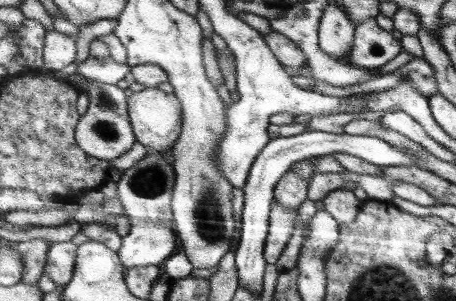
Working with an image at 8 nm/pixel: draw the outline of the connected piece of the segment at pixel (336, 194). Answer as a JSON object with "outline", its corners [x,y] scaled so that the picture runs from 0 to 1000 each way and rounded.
{"outline":[[[746,628],[726,638],[708,661],[706,698],[726,711],[743,748],[779,734],[796,671],[770,631]]]}

